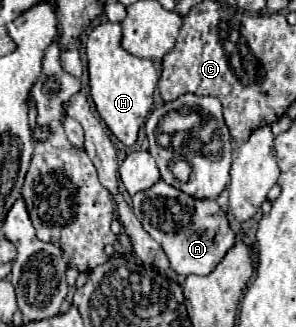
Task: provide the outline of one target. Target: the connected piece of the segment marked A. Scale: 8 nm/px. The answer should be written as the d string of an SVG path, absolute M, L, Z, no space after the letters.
M159 180L149 190L137 192L133 196L133 212L141 220L143 228L151 234L155 242L161 244L169 256L171 268L179 276L189 274L209 274L223 260L227 250L235 244L235 232L229 226L227 214L211 200L195 200L181 190Z

